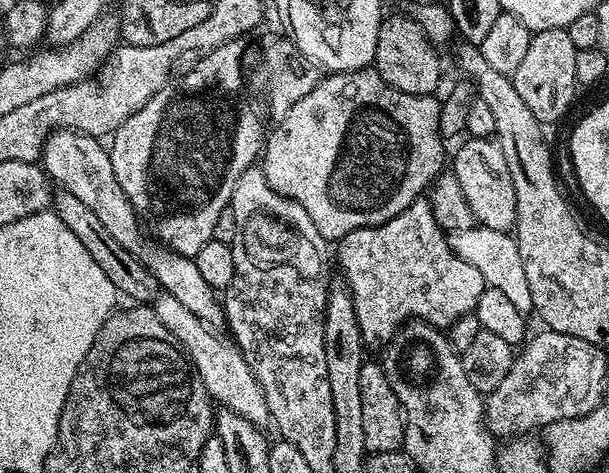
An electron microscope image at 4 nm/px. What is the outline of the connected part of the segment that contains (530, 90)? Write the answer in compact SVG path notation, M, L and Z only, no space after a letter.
M565 27L536 31L531 34L528 54L514 70L512 78L516 93L520 93L520 98L526 102L528 109L532 109L532 117L536 117L543 125L564 118L566 110L574 103L574 90L579 90L580 87L576 77L577 52Z

